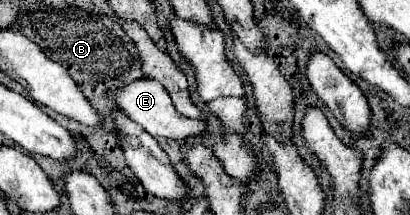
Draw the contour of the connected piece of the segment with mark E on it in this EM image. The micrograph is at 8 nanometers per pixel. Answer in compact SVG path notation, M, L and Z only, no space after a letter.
M137 79L133 83L121 85L121 87L113 87L109 89L107 97L111 101L115 101L121 111L135 123L139 123L149 135L153 135L155 139L159 137L167 137L167 139L187 139L189 135L199 135L205 131L205 125L197 119L189 119L185 115L181 115L175 107L173 101L169 97L169 93L165 91L165 87L157 81L151 79Z

